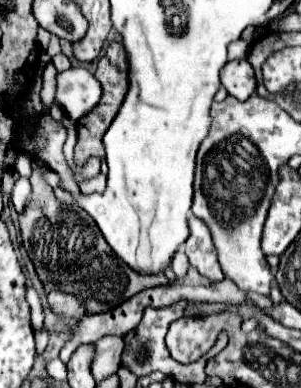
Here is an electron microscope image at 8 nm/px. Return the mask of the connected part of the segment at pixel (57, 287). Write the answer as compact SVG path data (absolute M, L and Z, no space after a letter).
M33 159L33 175L29 179L31 197L19 215L23 247L45 285L49 305L65 319L69 327L83 315L109 311L143 289L169 285L165 275L141 275L119 261L107 241L103 241L95 221L91 221L81 207L73 209L55 197L53 189L39 175L39 165L43 165L43 161Z

